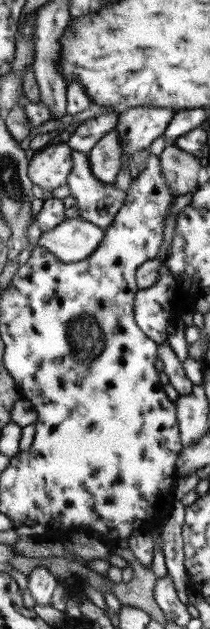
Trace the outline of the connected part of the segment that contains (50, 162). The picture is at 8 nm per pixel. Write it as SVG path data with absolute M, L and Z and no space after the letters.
M52 144L38 153L31 154L30 179L45 192L68 183L74 169L74 150L67 144Z

